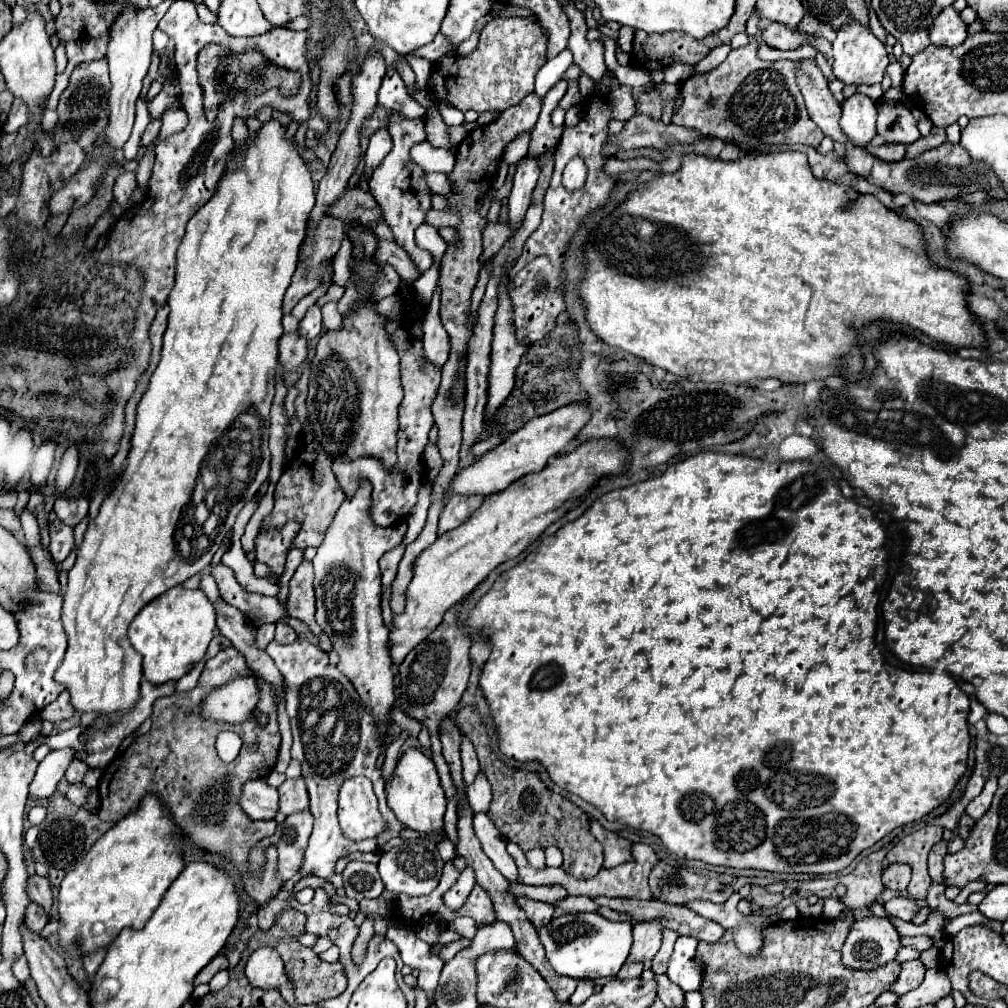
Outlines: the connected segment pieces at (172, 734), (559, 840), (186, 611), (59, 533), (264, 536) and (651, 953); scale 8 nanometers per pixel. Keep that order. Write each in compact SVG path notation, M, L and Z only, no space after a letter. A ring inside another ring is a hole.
M226 648L220 650L214 658L206 660L204 672L200 674L200 680L194 690L190 692L176 692L172 696L166 696L162 700L154 702L152 708L152 728L138 736L124 752L120 752L108 768L102 770L102 782L98 784L100 794L100 810L98 816L106 822L116 822L122 816L126 816L130 810L138 806L138 800L142 800L144 794L156 792L162 802L172 810L172 816L176 824L186 832L186 836L200 848L210 852L222 852L232 858L232 862L242 872L242 884L244 890L258 902L258 906L268 904L280 888L282 880L276 878L276 848L268 846L264 850L266 864L264 864L264 876L258 878L252 868L248 868L248 854L250 850L264 840L266 836L272 836L276 830L274 820L252 820L248 818L242 808L238 806L240 788L246 780L252 778L264 778L274 768L274 762L278 758L280 748L280 732L276 722L276 704L272 704L272 688L268 684L262 684L260 680L260 704L258 710L268 716L268 724L260 726L256 718L246 720L244 724L206 724L206 720L200 720L200 702L204 696L224 684L224 680L252 670L244 664L244 656L240 652ZM222 730L232 730L242 738L242 750L238 758L232 764L224 764L218 758L216 752L216 736Z
M464 706L458 710L456 726L470 736L482 772L488 776L492 784L492 804L488 810L490 820L496 824L496 828L502 832L502 836L508 838L508 842L518 844L522 850L532 850L536 846L558 846L564 854L562 868L574 876L574 878L592 878L602 868L602 846L600 842L590 838L590 822L588 816L572 804L568 798L554 794L546 788L542 778L528 770L518 770L508 764L504 764L492 750L486 724L482 722L478 710L474 706Z
M174 586L148 602L128 628L132 646L142 654L144 678L152 684L164 684L168 680L180 680L190 668L202 660L216 630L216 608L204 592L186 590Z
M60 520L52 522L50 524L50 550L56 558L56 562L62 562L68 552L72 550L74 546L74 536L72 536L72 528L68 528L66 524L62 524Z
M288 522L284 528L270 528L256 538L256 560L270 566L274 574L284 572L284 560L288 554L288 544L296 536L296 522Z
M642 920L634 924L634 944L628 960L652 960L662 944L664 922L660 920Z

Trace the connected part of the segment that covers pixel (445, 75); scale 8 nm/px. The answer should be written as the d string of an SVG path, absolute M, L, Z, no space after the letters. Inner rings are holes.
M494 18L484 26L480 44L470 56L456 58L454 62L444 58L442 62L432 64L432 82L428 86L428 94L432 92L434 100L450 102L462 112L470 108L476 112L504 112L534 92L534 78L544 62L546 36L536 18Z

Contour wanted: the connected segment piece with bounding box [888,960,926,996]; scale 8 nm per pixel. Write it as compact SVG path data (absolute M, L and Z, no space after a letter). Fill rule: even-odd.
M912 960L912 962L904 962L902 964L902 972L898 976L898 980L894 984L890 984L890 992L894 994L904 994L912 988L918 988L920 982L924 980L924 974L926 974L926 966L920 962L920 960Z

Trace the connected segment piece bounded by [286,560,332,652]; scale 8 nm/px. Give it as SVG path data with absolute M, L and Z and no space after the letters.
M302 562L290 580L290 594L288 594L288 616L298 618L310 626L310 630L320 638L320 648L330 652L330 638L324 630L316 624L316 598L314 598L314 570L310 562Z

